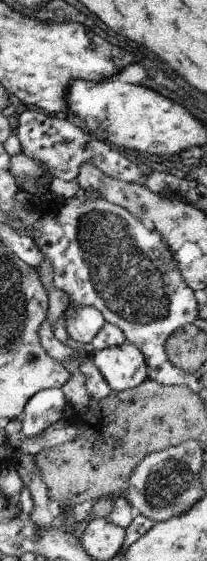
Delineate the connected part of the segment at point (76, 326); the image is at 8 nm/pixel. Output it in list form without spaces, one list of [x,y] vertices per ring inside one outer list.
[[[71,306],[64,311],[67,333],[79,343],[91,342],[105,323],[104,315],[93,306]]]

